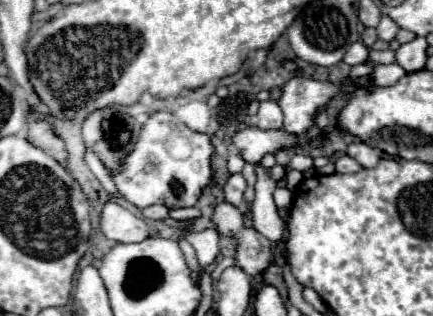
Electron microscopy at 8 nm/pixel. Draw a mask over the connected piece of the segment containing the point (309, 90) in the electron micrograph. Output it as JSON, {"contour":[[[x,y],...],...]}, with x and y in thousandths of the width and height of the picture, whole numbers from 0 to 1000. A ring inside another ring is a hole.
{"contour":[[[672,247],[654,272],[644,335],[658,361],[654,405],[667,424],[695,430],[727,399],[727,361],[755,342],[760,316],[778,304],[788,272],[769,259],[737,259],[723,247]]]}

